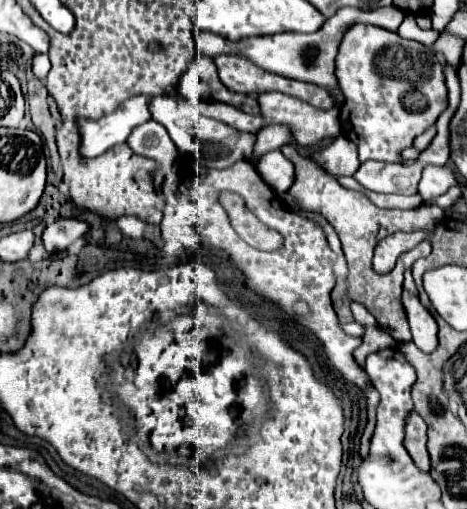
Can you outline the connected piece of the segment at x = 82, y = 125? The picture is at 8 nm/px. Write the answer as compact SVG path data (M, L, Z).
M132 96L122 102L112 114L106 114L98 120L82 118L76 120L76 128L80 134L80 156L98 158L110 148L122 144L132 128L148 122L152 116L146 108L146 96Z

